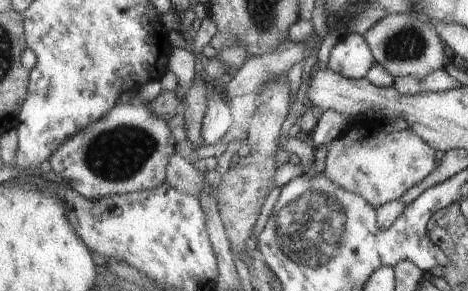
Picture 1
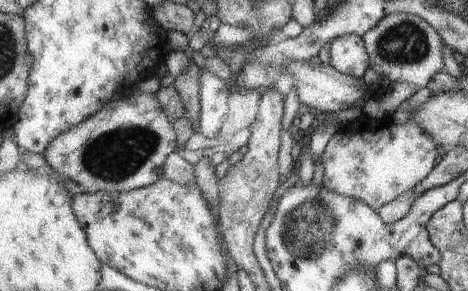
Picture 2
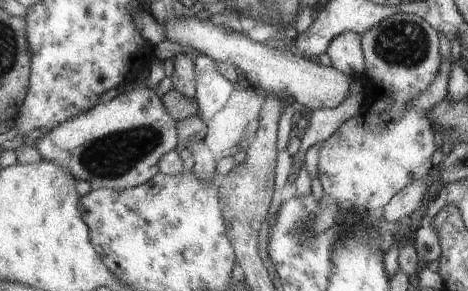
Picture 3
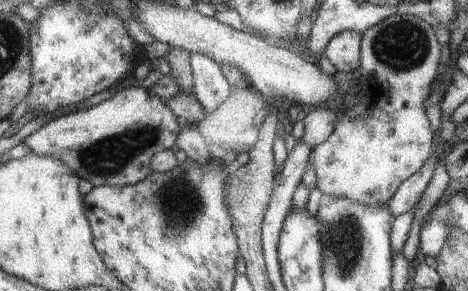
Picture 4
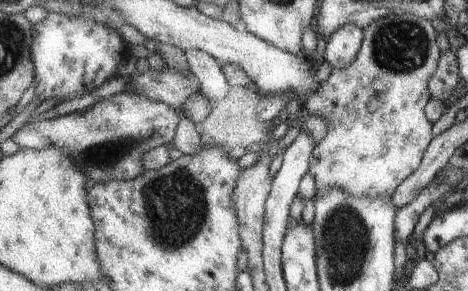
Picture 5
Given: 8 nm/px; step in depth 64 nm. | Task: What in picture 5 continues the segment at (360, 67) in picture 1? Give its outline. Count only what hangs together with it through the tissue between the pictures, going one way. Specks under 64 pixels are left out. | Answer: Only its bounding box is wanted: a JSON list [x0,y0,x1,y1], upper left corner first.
[323,24,363,68]

